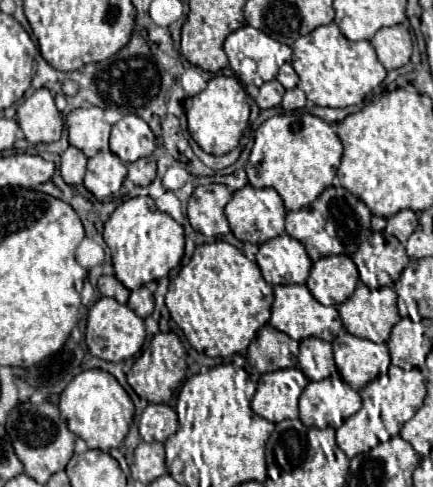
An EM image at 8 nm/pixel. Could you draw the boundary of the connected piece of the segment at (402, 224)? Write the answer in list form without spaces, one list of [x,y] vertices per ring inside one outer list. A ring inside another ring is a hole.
[[[409,209],[405,211],[399,211],[397,215],[389,217],[387,219],[387,227],[385,227],[385,233],[389,235],[395,235],[401,243],[407,243],[409,235],[417,229],[417,215]]]

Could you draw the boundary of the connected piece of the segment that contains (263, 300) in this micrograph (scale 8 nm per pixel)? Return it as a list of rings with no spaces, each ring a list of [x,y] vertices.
[[[215,241],[195,249],[191,261],[169,283],[165,303],[195,351],[227,359],[245,355],[247,345],[269,321],[273,287],[263,279],[257,263],[249,261],[237,247]]]

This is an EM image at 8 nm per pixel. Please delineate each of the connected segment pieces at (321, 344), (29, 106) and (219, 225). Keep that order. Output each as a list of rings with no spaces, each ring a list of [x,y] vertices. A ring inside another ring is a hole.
[[[317,337],[303,339],[297,361],[299,361],[299,369],[305,373],[309,381],[321,381],[329,377],[333,371],[331,343]]]
[[[45,87],[37,89],[19,105],[17,121],[29,143],[59,141],[63,131],[63,117],[55,107],[53,95]]]
[[[199,185],[187,205],[187,217],[191,221],[191,227],[207,237],[227,235],[231,229],[223,209],[229,201],[231,193],[225,185]]]

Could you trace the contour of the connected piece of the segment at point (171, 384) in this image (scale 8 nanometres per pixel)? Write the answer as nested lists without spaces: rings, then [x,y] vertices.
[[[157,333],[142,352],[127,373],[127,382],[139,397],[147,399],[149,403],[167,403],[177,393],[185,379],[187,371],[185,349],[175,333]]]

